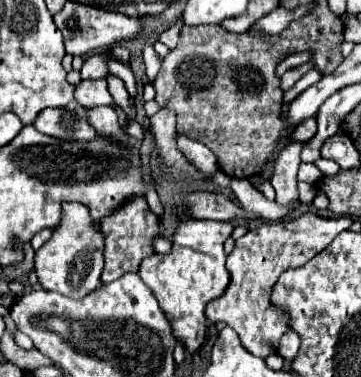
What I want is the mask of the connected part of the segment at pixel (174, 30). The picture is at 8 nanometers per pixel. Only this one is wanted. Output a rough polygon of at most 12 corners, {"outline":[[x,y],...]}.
{"outline":[[183,17],[161,33],[159,41],[175,49],[183,29]]}

